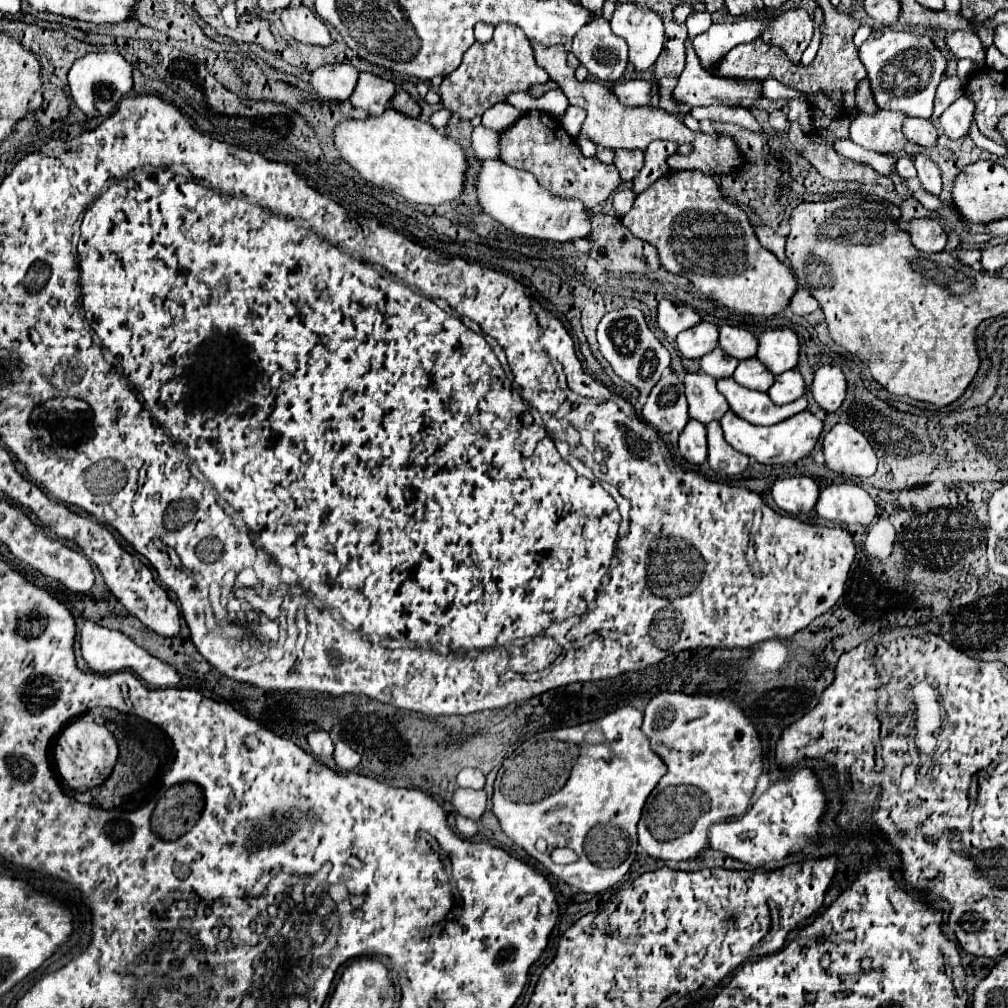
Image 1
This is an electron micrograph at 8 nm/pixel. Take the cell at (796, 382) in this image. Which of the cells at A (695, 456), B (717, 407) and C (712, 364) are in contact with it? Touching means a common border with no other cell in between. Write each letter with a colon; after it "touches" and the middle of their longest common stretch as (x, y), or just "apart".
A: apart
B: apart
C: apart

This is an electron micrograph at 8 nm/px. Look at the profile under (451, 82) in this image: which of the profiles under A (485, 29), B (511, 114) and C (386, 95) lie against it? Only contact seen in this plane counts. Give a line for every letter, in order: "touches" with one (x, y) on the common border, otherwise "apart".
A: touches (490, 39)
B: touches (491, 106)
C: apart

